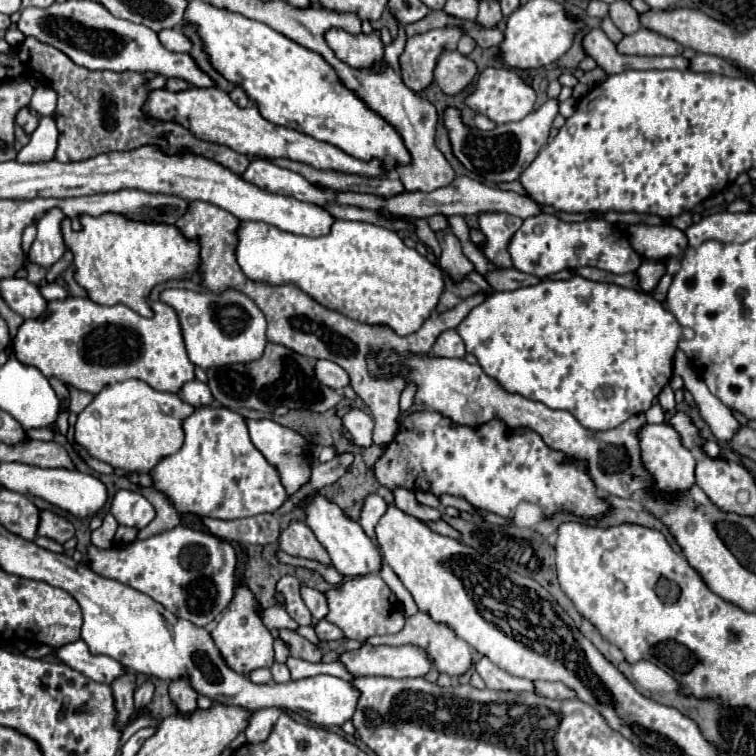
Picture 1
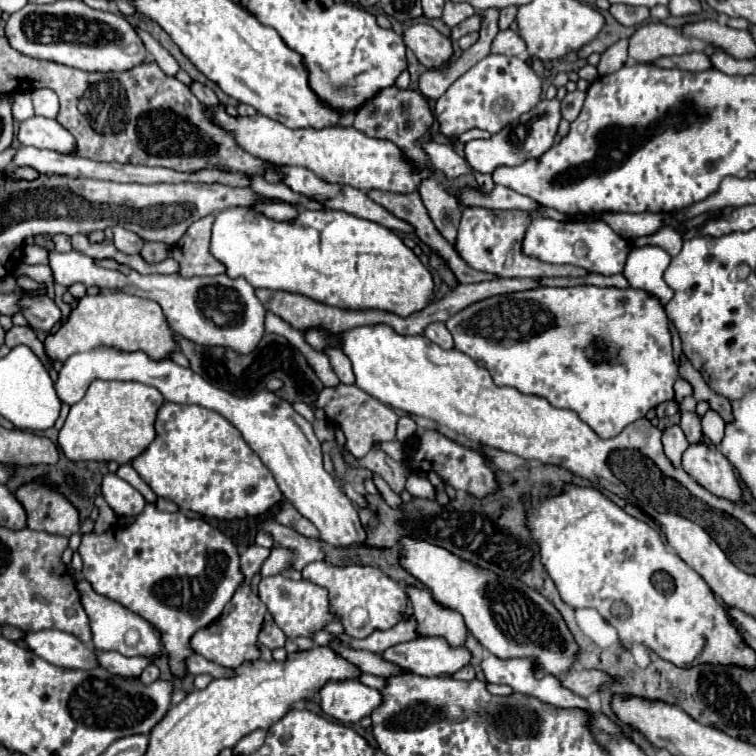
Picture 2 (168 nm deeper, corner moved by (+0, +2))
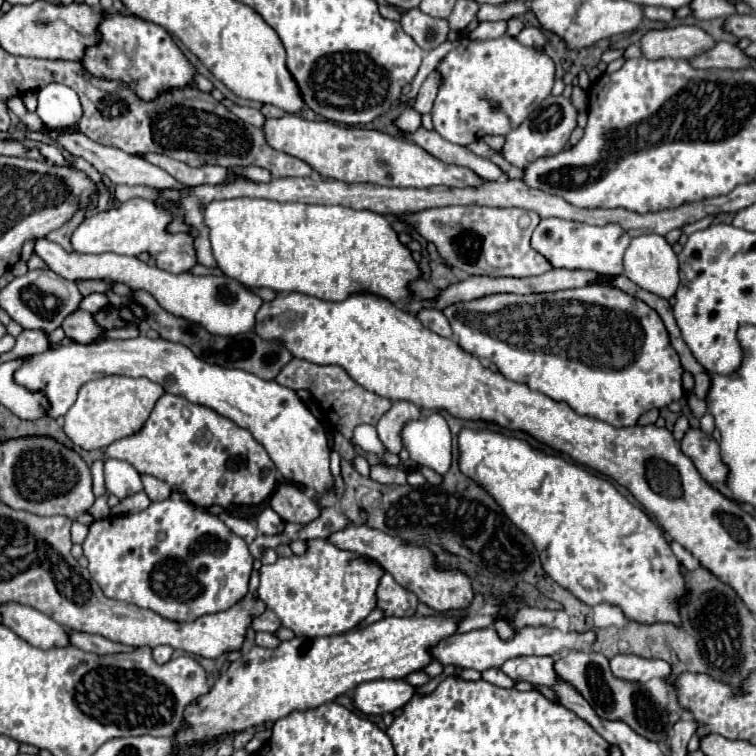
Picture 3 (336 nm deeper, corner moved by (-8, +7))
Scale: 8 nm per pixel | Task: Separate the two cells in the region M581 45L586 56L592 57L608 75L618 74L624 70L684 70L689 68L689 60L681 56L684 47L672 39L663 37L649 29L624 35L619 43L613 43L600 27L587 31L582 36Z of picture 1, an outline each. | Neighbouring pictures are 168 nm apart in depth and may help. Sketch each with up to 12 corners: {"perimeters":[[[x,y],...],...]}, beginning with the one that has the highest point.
{"perimeters":[[[600,27],[581,45],[608,75],[624,70],[684,70],[677,56],[631,56],[617,52]],[[645,28],[624,35],[617,52],[681,56],[684,47]]]}

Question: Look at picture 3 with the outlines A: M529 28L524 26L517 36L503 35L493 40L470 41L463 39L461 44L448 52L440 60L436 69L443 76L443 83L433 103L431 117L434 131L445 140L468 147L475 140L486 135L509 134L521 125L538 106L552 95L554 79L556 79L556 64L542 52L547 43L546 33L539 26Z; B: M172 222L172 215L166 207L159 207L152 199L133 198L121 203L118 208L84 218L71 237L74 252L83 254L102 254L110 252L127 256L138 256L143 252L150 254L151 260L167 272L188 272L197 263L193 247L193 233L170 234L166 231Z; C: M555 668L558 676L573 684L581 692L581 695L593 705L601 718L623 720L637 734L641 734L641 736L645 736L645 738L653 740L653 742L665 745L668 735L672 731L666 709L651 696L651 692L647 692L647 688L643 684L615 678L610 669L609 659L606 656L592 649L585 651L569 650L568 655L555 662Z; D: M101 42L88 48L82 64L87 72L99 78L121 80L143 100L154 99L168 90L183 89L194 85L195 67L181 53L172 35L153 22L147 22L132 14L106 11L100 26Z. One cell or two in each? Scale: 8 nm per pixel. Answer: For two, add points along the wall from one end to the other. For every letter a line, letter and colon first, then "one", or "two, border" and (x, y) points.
A: two, border (513, 37), (524, 45), (541, 50)
B: one
C: one
D: one

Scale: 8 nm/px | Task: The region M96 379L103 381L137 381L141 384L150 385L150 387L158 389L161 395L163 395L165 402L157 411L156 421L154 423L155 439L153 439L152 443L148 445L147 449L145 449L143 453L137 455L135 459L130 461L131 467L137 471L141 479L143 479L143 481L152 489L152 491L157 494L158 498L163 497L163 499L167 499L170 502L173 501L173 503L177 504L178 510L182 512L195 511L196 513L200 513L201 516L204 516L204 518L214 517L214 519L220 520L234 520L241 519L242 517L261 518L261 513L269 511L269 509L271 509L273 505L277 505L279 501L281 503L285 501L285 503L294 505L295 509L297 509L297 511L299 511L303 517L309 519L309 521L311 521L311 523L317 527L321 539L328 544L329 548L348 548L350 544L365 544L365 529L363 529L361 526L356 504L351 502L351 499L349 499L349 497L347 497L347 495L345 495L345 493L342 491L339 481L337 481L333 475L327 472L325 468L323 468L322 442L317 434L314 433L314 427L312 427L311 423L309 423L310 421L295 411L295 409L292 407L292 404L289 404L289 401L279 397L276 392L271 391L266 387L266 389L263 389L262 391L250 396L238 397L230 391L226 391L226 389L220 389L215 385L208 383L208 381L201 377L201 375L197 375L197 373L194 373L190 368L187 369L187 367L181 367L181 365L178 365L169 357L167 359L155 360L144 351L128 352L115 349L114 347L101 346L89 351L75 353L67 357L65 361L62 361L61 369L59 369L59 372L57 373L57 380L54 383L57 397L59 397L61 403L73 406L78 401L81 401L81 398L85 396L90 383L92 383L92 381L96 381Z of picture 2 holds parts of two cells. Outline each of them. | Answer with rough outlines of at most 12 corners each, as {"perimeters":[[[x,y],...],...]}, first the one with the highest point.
{"perimeters":[[[101,346],[62,361],[61,403],[137,381],[223,415],[329,548],[365,544],[356,504],[289,401],[238,397],[169,357]],[[164,402],[130,461],[158,498],[261,518],[284,495],[223,415]]]}

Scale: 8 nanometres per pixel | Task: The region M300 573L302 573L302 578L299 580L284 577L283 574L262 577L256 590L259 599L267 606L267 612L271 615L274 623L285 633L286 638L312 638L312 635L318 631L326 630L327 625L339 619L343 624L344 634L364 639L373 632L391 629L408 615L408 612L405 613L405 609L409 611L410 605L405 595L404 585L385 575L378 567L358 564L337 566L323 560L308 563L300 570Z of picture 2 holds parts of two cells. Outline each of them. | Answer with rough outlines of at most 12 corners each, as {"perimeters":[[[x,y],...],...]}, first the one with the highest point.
{"perimeters":[[[327,560],[302,578],[329,593],[344,634],[364,639],[406,618],[404,585],[378,567]],[[262,577],[256,593],[286,638],[339,619],[305,578]]]}

